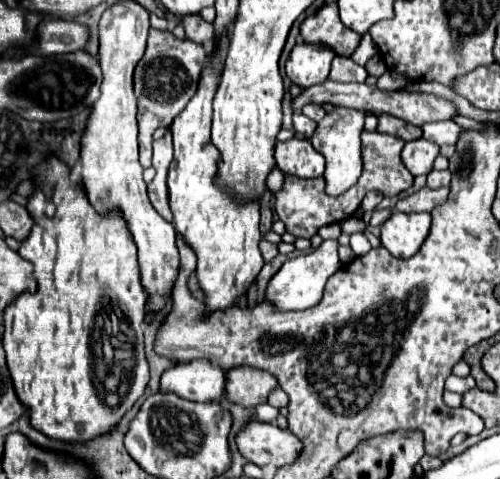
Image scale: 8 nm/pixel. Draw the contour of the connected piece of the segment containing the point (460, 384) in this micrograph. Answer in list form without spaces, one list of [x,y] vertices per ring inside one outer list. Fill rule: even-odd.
[[[451,374],[451,378],[447,378],[447,382],[445,382],[445,388],[451,390],[451,392],[457,392],[457,394],[463,394],[463,392],[467,392],[467,388],[469,390],[475,388],[475,378],[473,376],[461,378],[461,376]]]

